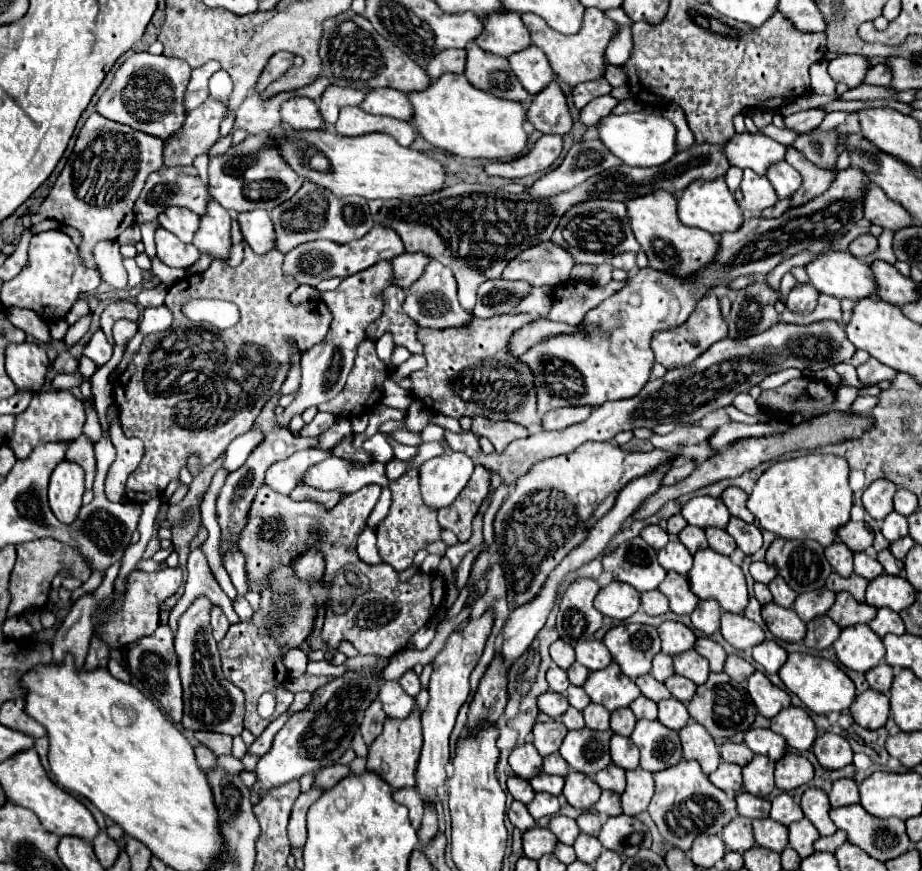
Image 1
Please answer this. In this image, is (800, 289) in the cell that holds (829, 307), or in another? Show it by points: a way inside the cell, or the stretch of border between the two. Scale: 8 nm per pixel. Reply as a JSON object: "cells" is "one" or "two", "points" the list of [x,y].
{"cells":"two","points":[[817,306],[818,295],[820,293]]}

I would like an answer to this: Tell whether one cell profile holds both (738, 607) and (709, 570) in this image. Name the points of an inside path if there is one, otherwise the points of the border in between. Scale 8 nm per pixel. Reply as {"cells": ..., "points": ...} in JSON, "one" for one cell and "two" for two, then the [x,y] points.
{"cells":"one","points":[[727,600]]}

